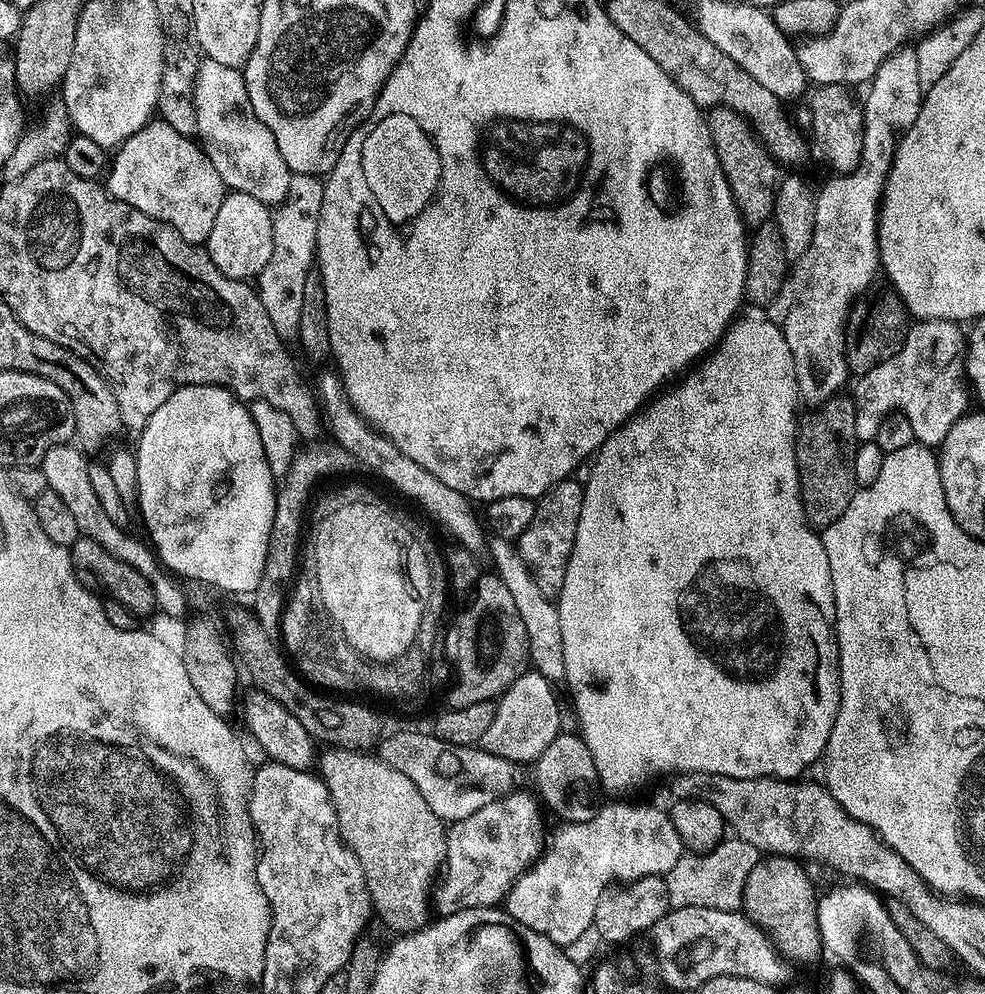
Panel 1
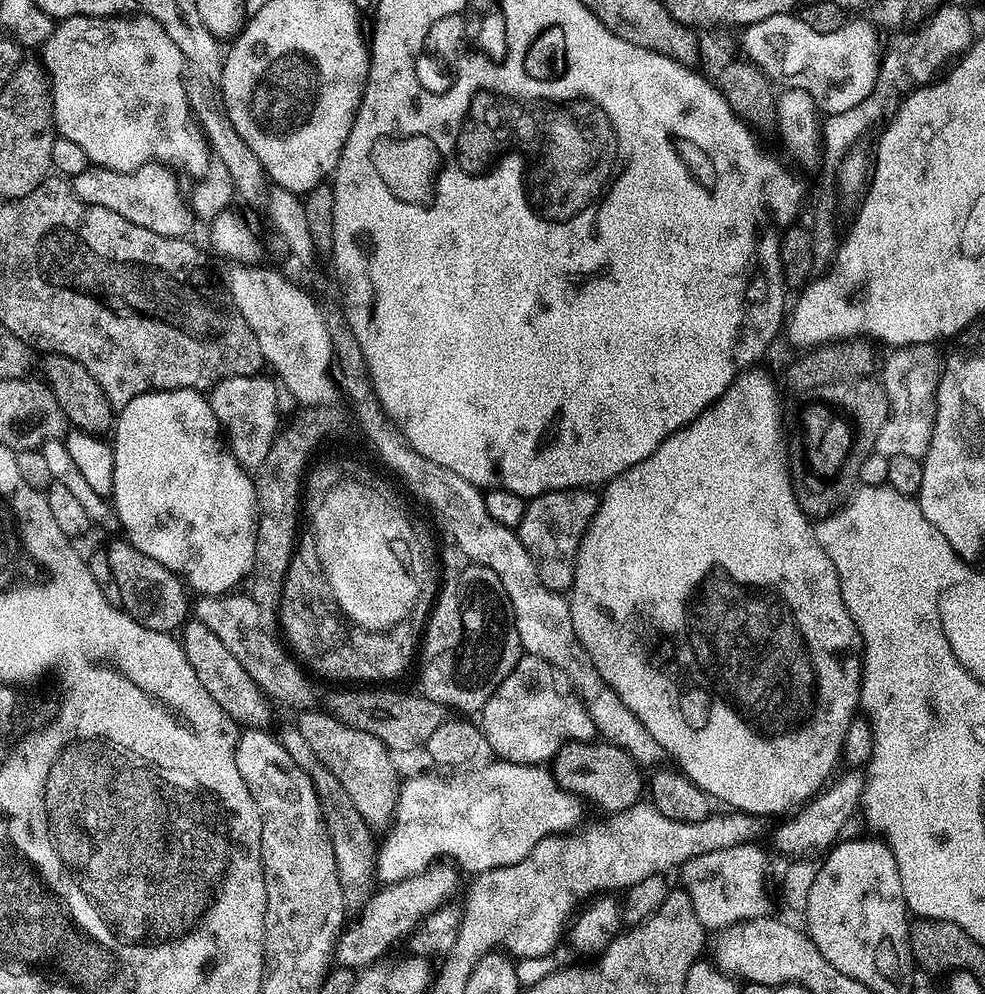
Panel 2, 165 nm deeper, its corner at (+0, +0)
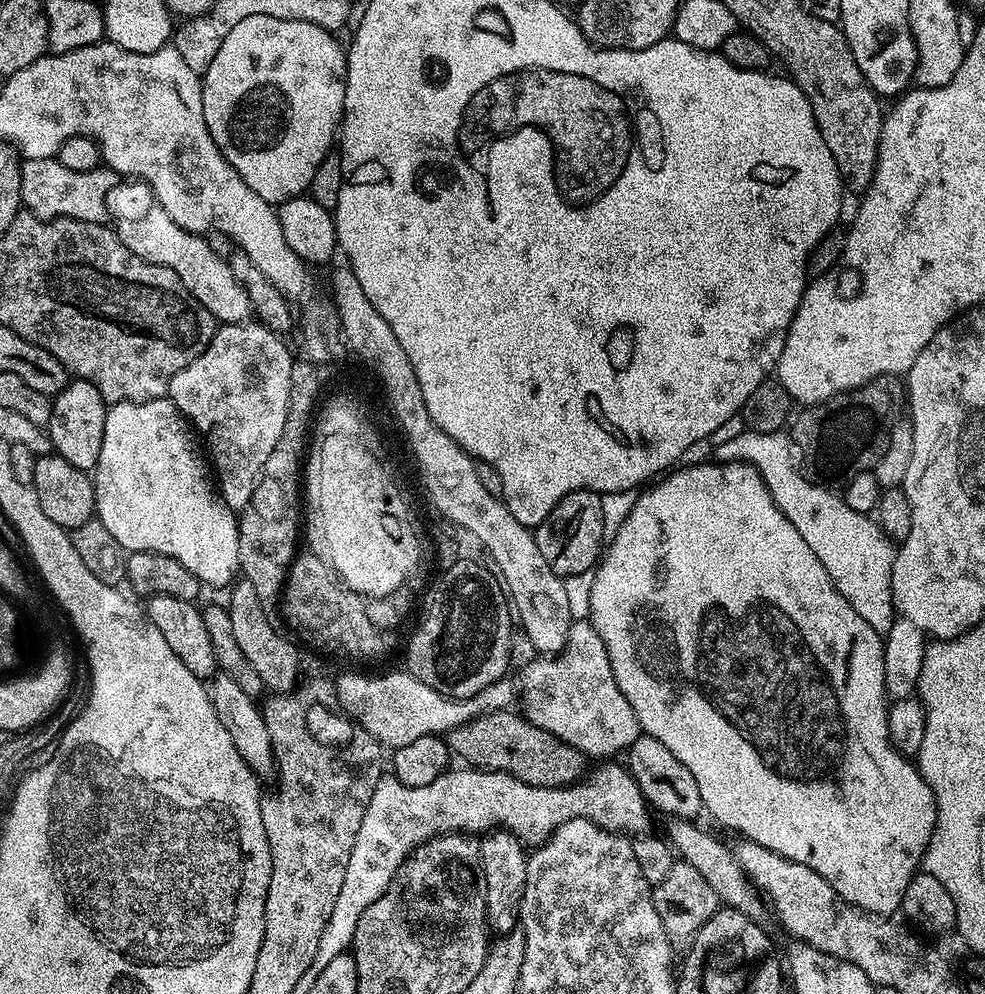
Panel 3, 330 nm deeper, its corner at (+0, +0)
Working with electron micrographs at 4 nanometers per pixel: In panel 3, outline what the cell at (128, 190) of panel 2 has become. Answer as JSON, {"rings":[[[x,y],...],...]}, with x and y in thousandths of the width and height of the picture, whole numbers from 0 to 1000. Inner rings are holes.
{"rings":[[[56,159],[24,161],[20,167],[20,204],[40,221],[70,217],[83,223],[104,225],[111,220],[110,196],[119,184],[119,174],[109,167],[95,171],[67,171]]]}

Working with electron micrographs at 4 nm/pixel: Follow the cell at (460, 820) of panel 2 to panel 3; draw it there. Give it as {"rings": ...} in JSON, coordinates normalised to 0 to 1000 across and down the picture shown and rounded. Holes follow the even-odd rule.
{"rings":[[[613,767],[610,773],[605,773],[597,780],[594,780],[592,784],[584,789],[578,789],[575,792],[544,792],[538,791],[536,788],[530,787],[528,784],[522,782],[519,778],[516,777],[497,777],[491,774],[481,774],[477,771],[468,772],[469,775],[461,775],[461,773],[452,776],[451,779],[447,780],[445,783],[441,785],[441,787],[437,787],[434,791],[426,792],[412,792],[407,785],[403,784],[402,781],[397,779],[387,780],[387,783],[384,787],[384,791],[381,792],[380,800],[376,803],[376,810],[372,811],[372,817],[369,819],[368,829],[363,833],[363,840],[359,847],[359,852],[355,857],[355,866],[354,870],[351,873],[350,878],[350,886],[346,892],[346,898],[343,899],[342,907],[339,907],[338,919],[335,920],[335,925],[331,928],[331,934],[327,938],[327,944],[324,945],[323,948],[323,960],[319,960],[319,968],[315,970],[315,976],[313,977],[313,982],[315,984],[322,983],[328,976],[331,976],[331,971],[336,969],[338,965],[340,965],[343,960],[352,957],[357,950],[359,936],[362,935],[363,932],[363,924],[366,923],[372,915],[373,911],[378,910],[380,907],[384,905],[391,898],[391,895],[395,893],[396,887],[399,885],[400,881],[404,873],[410,869],[411,863],[418,857],[419,854],[423,853],[424,850],[430,849],[432,846],[439,844],[443,840],[454,840],[458,837],[470,837],[473,839],[484,839],[483,837],[487,837],[486,839],[493,839],[497,836],[504,834],[512,834],[518,836],[518,838],[522,841],[527,842],[530,849],[535,852],[547,852],[552,849],[553,846],[560,841],[562,835],[566,833],[566,831],[571,830],[573,827],[577,827],[582,823],[595,823],[599,827],[603,827],[608,830],[609,833],[616,834],[617,837],[627,837],[630,839],[637,839],[639,842],[645,843],[651,839],[657,838],[659,836],[658,833],[662,829],[662,821],[663,818],[660,816],[660,810],[657,805],[654,803],[654,799],[650,794],[649,789],[646,787],[645,782],[642,781],[641,777],[632,768],[629,769],[621,769],[625,767]]]}

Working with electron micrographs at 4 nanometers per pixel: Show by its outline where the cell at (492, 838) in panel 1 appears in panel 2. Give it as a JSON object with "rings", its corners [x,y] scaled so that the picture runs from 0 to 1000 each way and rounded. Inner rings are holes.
{"rings":[[[443,867],[422,881],[412,882],[402,889],[387,892],[379,897],[376,907],[368,914],[368,926],[354,929],[345,939],[339,955],[339,966],[344,973],[369,976],[381,971],[390,956],[401,946],[425,931],[438,918],[444,918],[460,904],[467,889],[468,878],[458,868]]]}

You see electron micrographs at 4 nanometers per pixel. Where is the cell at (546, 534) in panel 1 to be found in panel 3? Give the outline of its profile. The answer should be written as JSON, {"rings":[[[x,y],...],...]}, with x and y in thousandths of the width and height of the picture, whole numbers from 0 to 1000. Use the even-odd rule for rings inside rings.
{"rings":[[[580,495],[558,513],[558,517],[542,533],[546,551],[555,568],[568,580],[601,575],[611,559],[615,547],[611,505],[608,495]],[[614,542],[614,543],[613,543]],[[610,550],[610,551],[609,551]]]}

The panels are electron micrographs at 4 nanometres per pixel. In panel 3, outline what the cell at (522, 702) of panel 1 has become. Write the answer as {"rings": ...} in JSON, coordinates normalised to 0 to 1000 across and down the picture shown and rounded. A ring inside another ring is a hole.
{"rings":[[[582,624],[578,630],[578,640],[572,655],[565,659],[549,659],[548,664],[540,664],[532,672],[527,688],[527,703],[532,704],[530,719],[542,730],[562,738],[571,746],[583,751],[592,757],[594,762],[613,761],[609,763],[621,763],[624,757],[632,758],[651,740],[648,718],[644,716],[644,710],[636,702],[636,698],[627,692],[627,686],[623,682],[623,674],[619,670],[619,658],[607,640],[607,634],[603,634],[601,625]]]}

